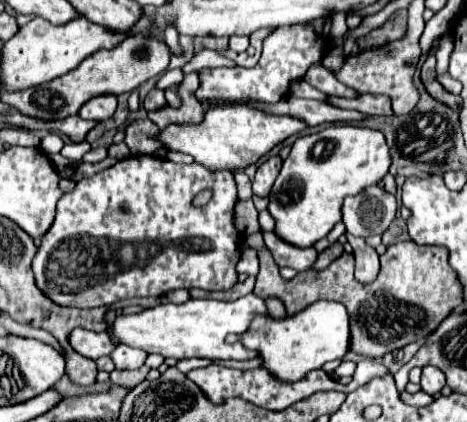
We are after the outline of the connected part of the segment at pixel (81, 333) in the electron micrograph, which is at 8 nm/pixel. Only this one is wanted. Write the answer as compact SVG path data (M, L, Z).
M75 328L69 334L69 344L75 352L79 352L85 358L97 360L101 356L109 356L113 352L113 342L107 332L91 332L85 328Z

